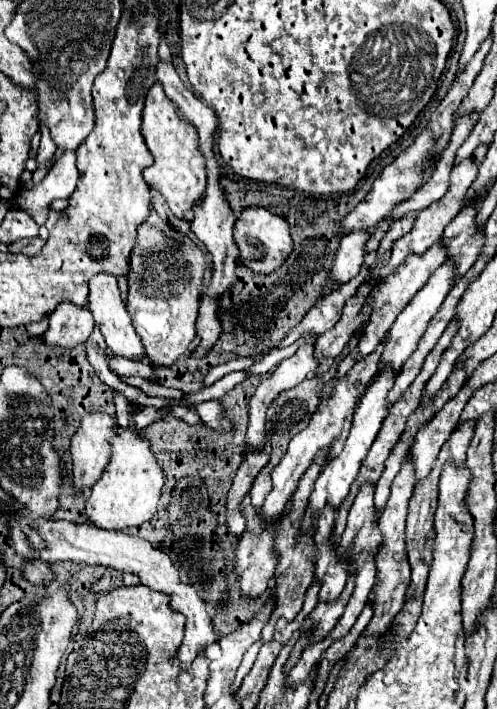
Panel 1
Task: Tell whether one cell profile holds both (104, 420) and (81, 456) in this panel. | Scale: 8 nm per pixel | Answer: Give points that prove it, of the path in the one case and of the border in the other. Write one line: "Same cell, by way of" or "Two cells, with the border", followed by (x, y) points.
Same cell, by way of (91, 434)

